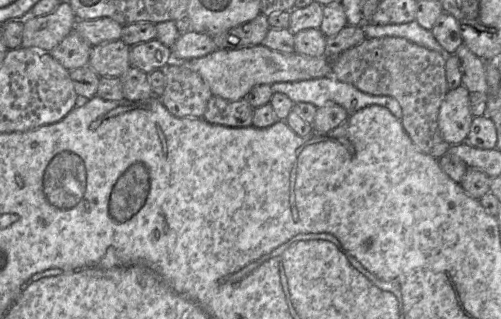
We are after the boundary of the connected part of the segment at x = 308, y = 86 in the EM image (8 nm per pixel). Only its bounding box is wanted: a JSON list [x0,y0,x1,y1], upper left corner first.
[270,76,402,121]

